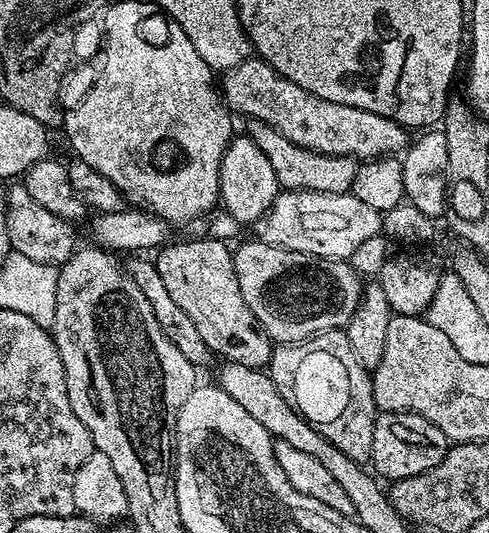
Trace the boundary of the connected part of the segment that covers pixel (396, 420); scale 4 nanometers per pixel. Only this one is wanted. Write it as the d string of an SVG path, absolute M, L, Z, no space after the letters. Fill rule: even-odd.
M381 411L378 412L375 423L375 443L371 465L378 474L381 472L383 476L389 477L390 482L394 482L411 475L419 475L435 467L445 457L450 447L451 442L445 438L443 431L439 431L439 427L435 427L417 413Z

